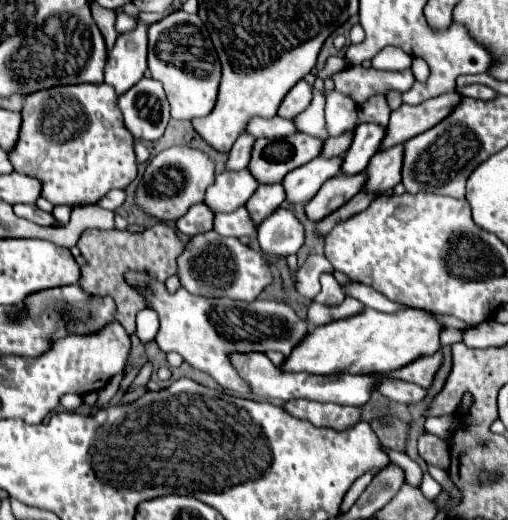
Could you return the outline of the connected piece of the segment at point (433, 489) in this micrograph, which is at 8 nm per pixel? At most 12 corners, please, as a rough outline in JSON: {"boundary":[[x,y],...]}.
{"boundary":[[428,472],[422,474],[420,492],[434,500],[440,484]]}

